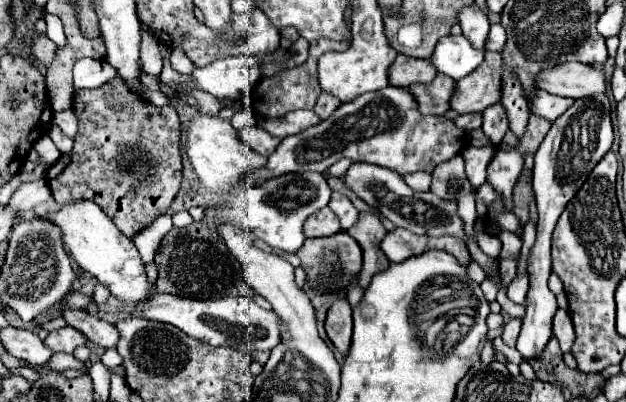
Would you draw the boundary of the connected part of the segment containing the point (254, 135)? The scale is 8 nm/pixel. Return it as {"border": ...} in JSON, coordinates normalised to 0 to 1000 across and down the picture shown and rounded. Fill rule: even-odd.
{"border":[[[399,311],[399,316],[387,321],[383,336],[406,376],[412,376],[422,391],[428,391],[435,381],[435,371],[441,371],[441,361],[447,361],[447,351],[450,351],[447,341],[435,341],[431,331],[425,331],[422,321],[415,321],[409,311]]]}

